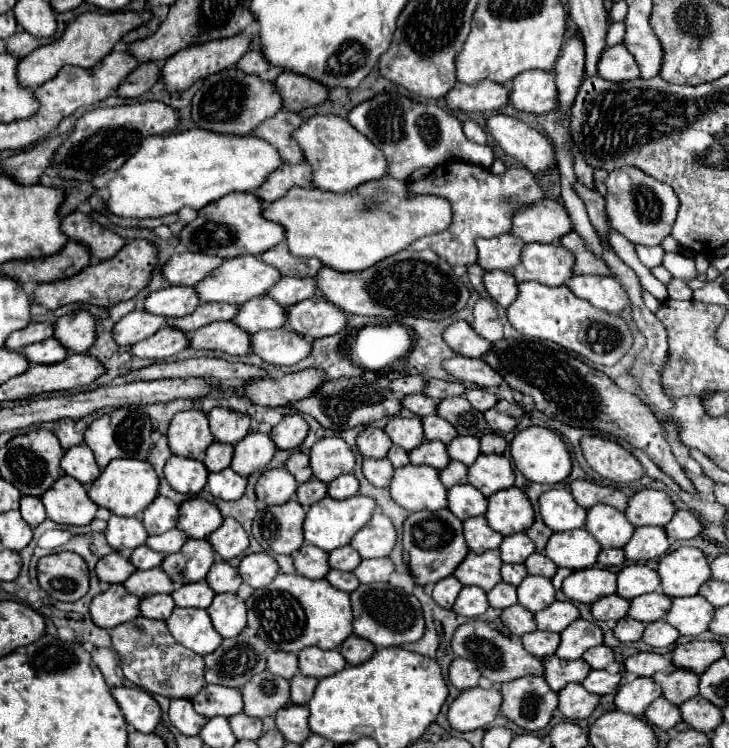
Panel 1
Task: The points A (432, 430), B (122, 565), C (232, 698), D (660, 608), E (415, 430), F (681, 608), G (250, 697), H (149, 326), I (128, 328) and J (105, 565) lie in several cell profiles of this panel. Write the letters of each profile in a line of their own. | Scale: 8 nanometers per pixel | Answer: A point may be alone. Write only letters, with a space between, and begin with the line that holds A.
A
B J
C
D
E
F
G
H I

